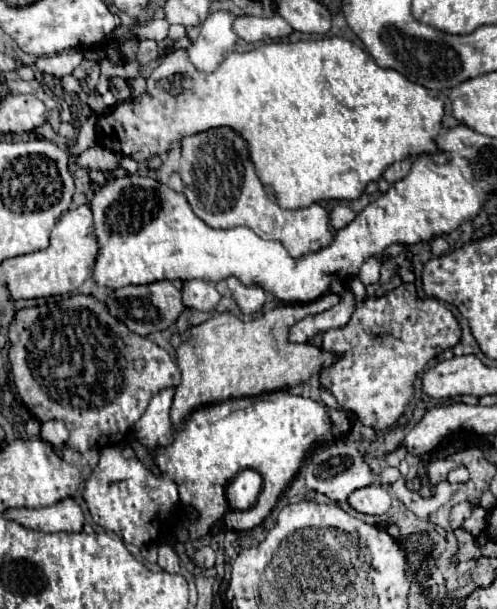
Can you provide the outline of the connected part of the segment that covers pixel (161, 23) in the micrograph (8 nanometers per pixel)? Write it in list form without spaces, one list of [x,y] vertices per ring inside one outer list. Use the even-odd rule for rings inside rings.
[[[153,19],[147,25],[135,25],[135,35],[139,39],[155,39],[157,43],[161,43],[167,37],[169,31],[169,23],[165,19]]]

